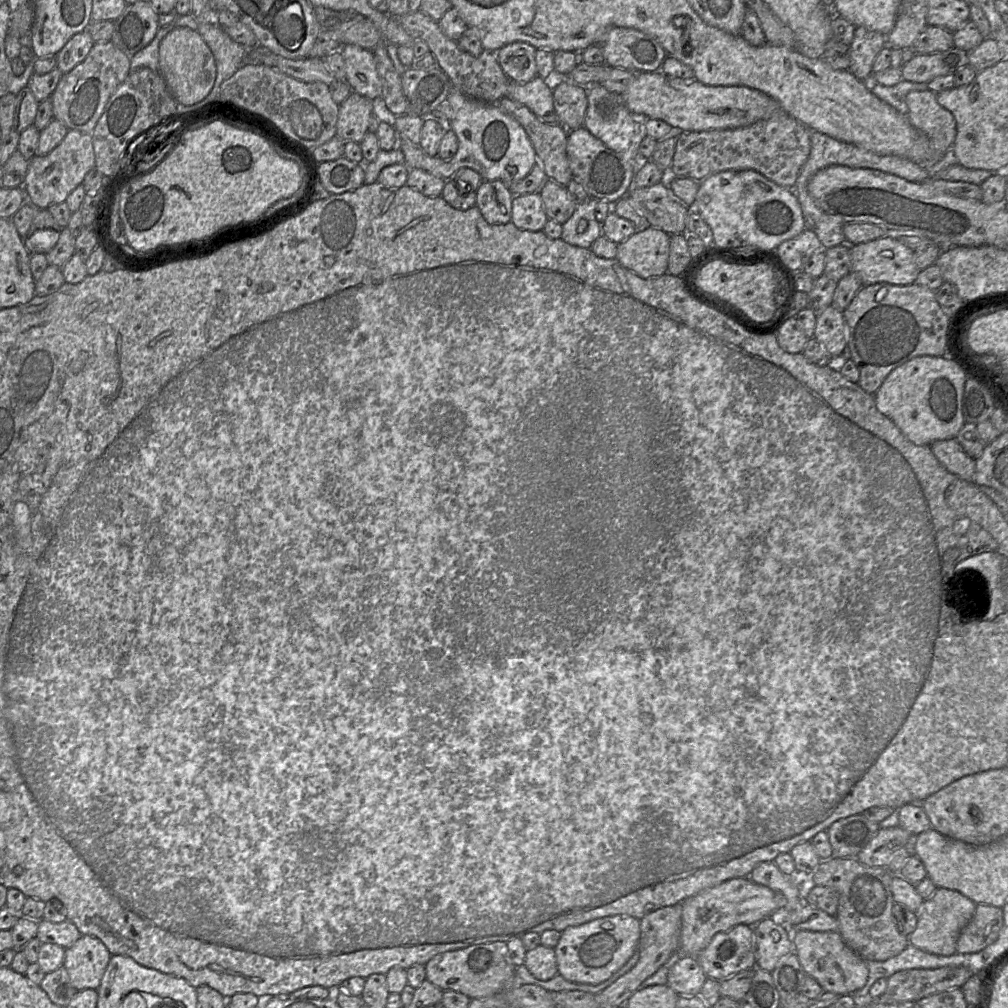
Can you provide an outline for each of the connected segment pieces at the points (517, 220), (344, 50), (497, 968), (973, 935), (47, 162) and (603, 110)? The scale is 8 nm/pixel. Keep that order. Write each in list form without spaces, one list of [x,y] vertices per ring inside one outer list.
[[[539,192],[513,197],[511,221],[518,228],[540,231],[548,219]]]
[[[349,44],[343,45],[339,51],[345,61],[345,80],[352,92],[370,101],[382,96],[382,85],[373,50]]]
[[[493,942],[472,945],[440,953],[425,963],[425,978],[441,990],[460,992],[470,999],[490,997],[508,986],[518,984],[516,966],[513,964],[507,943]]]
[[[977,904],[975,913],[961,931],[956,942],[956,953],[976,953],[997,940],[1003,927],[1001,907]]]
[[[70,129],[51,152],[43,156],[34,155],[29,160],[23,179],[26,199],[36,209],[47,209],[53,204],[63,203],[93,168],[95,168],[95,153],[92,135]]]
[[[598,83],[584,87],[587,89],[588,107],[583,126],[608,148],[621,154],[624,159],[638,161],[640,143],[647,136],[645,124],[648,117],[631,112],[621,94],[611,92]]]

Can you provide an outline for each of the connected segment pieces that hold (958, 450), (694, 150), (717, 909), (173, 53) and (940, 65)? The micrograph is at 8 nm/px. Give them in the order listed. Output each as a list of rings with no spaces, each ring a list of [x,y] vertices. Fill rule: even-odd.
[[[956,439],[933,442],[930,449],[946,470],[962,480],[973,482],[975,459],[964,451]]]
[[[783,111],[774,114],[769,119],[757,121],[746,127],[682,132],[677,137],[668,176],[687,177],[702,181],[709,175],[726,170],[754,170],[781,187],[793,189],[799,172],[810,154],[810,150],[810,130]]]
[[[734,878],[692,896],[682,903],[682,926],[678,955],[695,956],[703,951],[712,938],[737,925],[755,926],[771,917],[785,905],[785,899],[768,887],[754,883],[750,878]]]
[[[178,27],[168,33],[159,46],[159,72],[177,103],[191,106],[211,92],[216,76],[214,56],[197,30]]]
[[[954,46],[943,52],[915,54],[901,69],[904,80],[929,83],[935,77],[954,74],[967,65],[969,65],[968,52]]]

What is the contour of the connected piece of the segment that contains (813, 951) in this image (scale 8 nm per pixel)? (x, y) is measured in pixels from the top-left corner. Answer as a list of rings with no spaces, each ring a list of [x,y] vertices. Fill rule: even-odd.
[[[791,931],[793,951],[797,954],[806,974],[814,978],[825,992],[838,996],[853,994],[861,989],[868,978],[866,960],[854,952],[838,931]]]

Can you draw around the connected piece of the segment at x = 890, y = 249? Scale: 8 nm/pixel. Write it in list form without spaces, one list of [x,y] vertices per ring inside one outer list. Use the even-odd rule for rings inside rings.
[[[895,236],[850,245],[850,268],[863,283],[863,286],[877,283],[907,286],[914,284],[920,270],[914,262],[914,250],[901,243]]]

